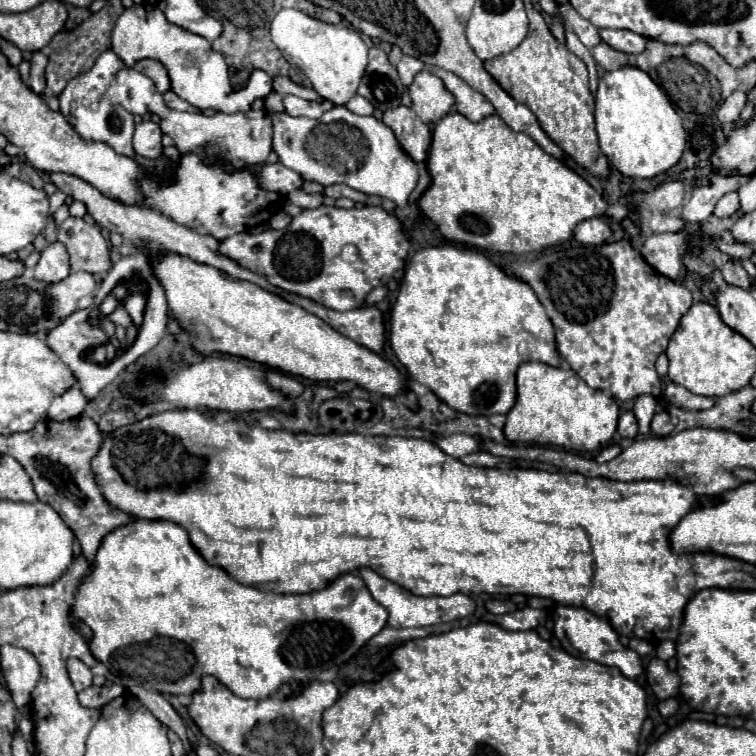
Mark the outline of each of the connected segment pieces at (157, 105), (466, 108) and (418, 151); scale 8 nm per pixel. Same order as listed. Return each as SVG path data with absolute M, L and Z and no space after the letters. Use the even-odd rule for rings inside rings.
M124 66L118 72L114 84L108 88L106 98L110 98L114 104L120 104L133 115L143 116L150 112L166 118L170 112L170 108L164 106L162 94L156 92L152 80L142 72L136 72L136 68Z
M432 68L432 74L438 76L444 82L444 86L448 88L448 92L454 96L454 106L456 106L458 114L462 114L470 122L480 122L482 118L492 116L494 108L490 106L490 102L482 94L474 92L458 76L454 76L452 72L446 72L446 70L436 70L436 68Z
M398 106L386 110L382 122L394 132L396 142L412 162L426 160L430 148L430 130L418 120L418 116L410 108Z

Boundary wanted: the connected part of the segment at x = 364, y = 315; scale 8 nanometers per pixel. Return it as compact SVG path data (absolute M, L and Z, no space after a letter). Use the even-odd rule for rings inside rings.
M280 290L278 292L282 298L296 302L304 310L316 314L322 318L326 324L342 332L344 336L356 340L358 344L380 352L384 346L384 322L382 322L382 312L372 308L372 306L360 306L348 312L336 312L332 308L324 308L322 304L316 304L314 300L308 300L304 296L294 296L290 292Z

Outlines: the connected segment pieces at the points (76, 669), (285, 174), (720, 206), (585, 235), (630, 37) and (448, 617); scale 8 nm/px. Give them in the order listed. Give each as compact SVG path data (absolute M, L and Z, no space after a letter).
M76 658L68 660L68 674L70 674L70 680L72 680L76 692L92 686L92 672L82 660L76 660Z
M266 164L264 168L258 170L258 184L260 188L268 192L280 192L280 194L290 194L292 190L298 190L302 184L302 178L284 168L282 164Z
M728 192L728 194L724 194L724 196L718 200L718 204L716 204L716 208L714 208L714 216L726 218L726 216L736 214L738 210L740 210L738 194L736 194L736 192Z
M602 218L584 220L584 222L580 222L576 226L576 232L574 232L578 242L589 244L590 246L601 246L612 234L612 229Z
M600 30L602 42L622 54L640 54L646 50L646 38L628 30Z
M360 568L358 574L364 580L364 584L370 590L370 594L374 596L374 600L386 608L388 624L392 628L416 628L416 626L430 626L430 624L440 624L440 622L452 622L456 618L470 616L476 610L474 600L470 596L466 596L466 594L452 594L448 598L440 598L440 596L424 598L424 596L414 596L412 592L402 590L398 584L378 576L370 568Z

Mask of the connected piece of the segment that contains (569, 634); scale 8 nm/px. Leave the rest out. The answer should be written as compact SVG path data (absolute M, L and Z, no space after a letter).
M557 606L554 612L554 626L553 635L560 641L561 647L574 657L582 658L584 660L594 660L600 662L604 666L614 666L620 668L624 676L628 676L630 680L638 678L644 668L642 668L642 660L640 656L621 644L619 635L614 632L614 628L600 616L592 614L590 610L582 607L574 606Z

